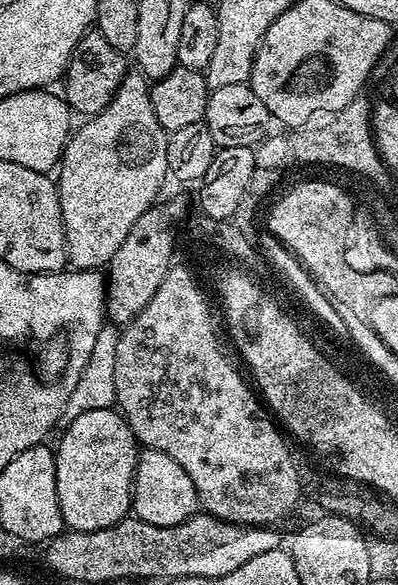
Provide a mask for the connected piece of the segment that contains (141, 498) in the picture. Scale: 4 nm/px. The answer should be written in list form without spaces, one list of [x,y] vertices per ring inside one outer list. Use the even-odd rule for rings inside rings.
[[[143,448],[135,464],[135,481],[131,487],[131,512],[134,519],[144,520],[158,528],[177,526],[200,511],[199,495],[193,486],[193,478],[161,450]]]

